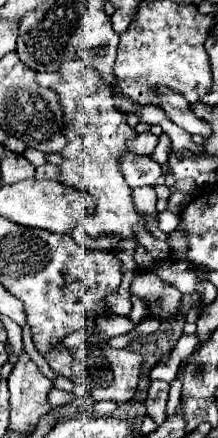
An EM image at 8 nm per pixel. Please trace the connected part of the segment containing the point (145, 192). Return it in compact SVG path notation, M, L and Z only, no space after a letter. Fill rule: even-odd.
M141 186L141 188L133 188L131 196L135 198L135 206L137 210L141 210L143 214L156 217L158 210L155 208L155 202L157 202L157 194L151 186Z

